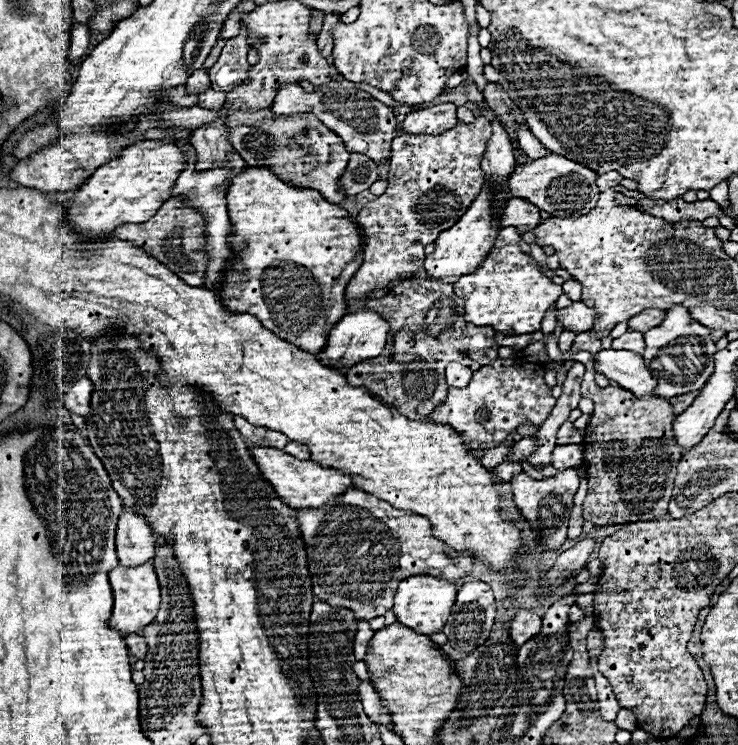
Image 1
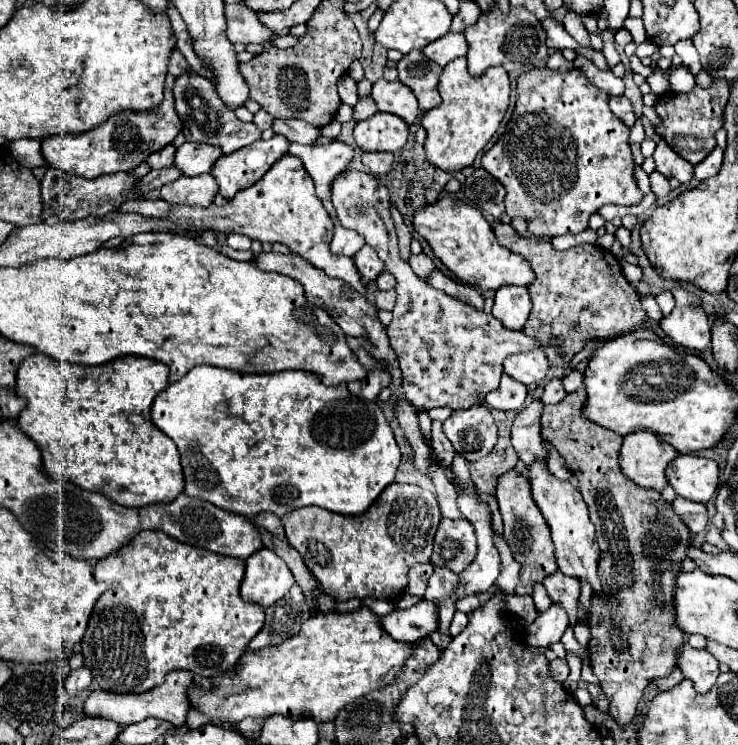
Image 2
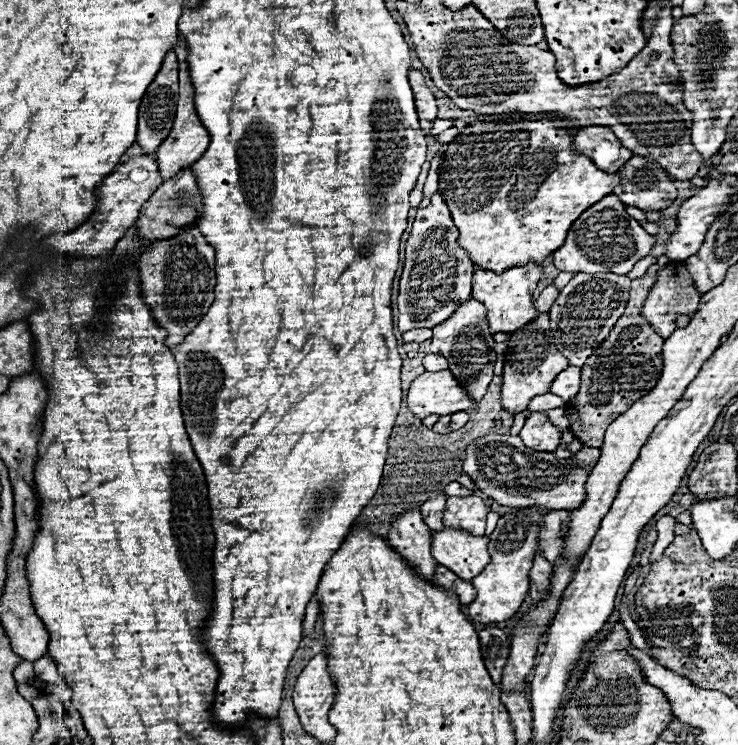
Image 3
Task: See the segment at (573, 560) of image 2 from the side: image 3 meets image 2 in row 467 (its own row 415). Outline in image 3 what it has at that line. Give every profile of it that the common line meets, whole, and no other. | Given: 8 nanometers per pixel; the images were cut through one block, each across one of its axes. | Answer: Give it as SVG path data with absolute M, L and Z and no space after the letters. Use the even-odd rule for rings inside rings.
M534 412L526 418L524 428L520 430L520 438L524 440L526 448L536 452L554 452L560 444L558 428L554 428L542 412Z

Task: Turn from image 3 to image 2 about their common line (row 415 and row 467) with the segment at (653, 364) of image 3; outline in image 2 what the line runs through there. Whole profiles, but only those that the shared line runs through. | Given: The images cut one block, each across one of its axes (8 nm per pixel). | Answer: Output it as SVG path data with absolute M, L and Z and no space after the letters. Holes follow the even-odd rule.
M584 388L568 394L566 400L562 400L560 404L544 404L540 416L540 428L542 428L542 436L550 444L554 444L554 448L558 448L558 452L566 460L566 466L580 480L578 490L582 492L590 512L590 520L596 526L596 542L602 550L598 562L598 574L604 588L602 588L602 598L592 594L592 606L588 614L590 632L592 632L592 640L588 644L590 664L594 676L600 680L600 686L610 702L610 716L618 724L630 724L636 714L636 706L642 700L644 688L652 680L664 678L674 670L678 660L678 648L686 644L686 632L678 632L678 628L674 628L670 620L674 620L674 576L682 572L682 560L688 558L686 548L690 548L692 534L686 528L686 524L682 524L682 518L672 512L670 502L662 500L660 492L638 488L632 480L626 480L626 476L622 476L622 470L618 468L618 452L622 446L622 436L614 436L610 430L602 428L600 424L592 424L592 420L586 420L582 414L584 406L586 406ZM606 598L612 604L620 604L620 606L600 606L600 602Z

